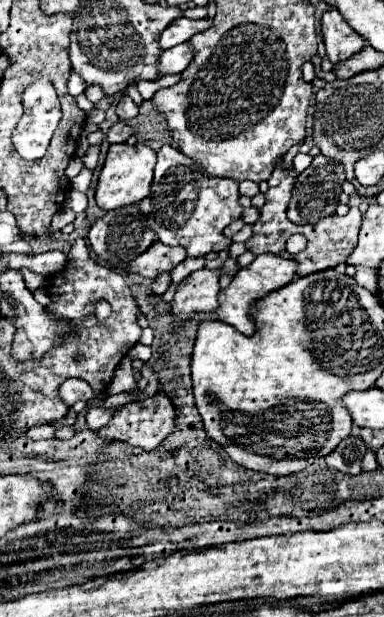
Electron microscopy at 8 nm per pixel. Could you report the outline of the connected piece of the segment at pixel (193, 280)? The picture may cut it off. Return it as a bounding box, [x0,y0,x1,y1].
[171,257,239,321]

